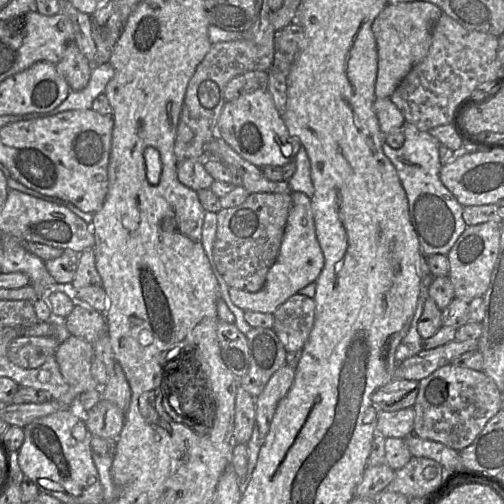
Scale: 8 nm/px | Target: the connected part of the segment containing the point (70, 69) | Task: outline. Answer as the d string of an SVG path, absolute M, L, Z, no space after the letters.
M73 42L67 46L61 60L56 64L56 70L71 91L82 90L92 72L89 61Z

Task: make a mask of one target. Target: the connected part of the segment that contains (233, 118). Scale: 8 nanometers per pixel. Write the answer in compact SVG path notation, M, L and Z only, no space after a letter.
M267 89L256 90L236 100L226 101L217 122L217 133L242 158L259 168L283 167L295 159L302 146L297 138L290 135Z

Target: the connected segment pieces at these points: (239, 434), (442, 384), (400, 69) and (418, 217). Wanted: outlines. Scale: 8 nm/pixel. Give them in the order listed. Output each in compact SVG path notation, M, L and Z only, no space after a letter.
M239 385L235 398L235 416L233 440L237 444L246 444L252 436L255 426L256 405L255 399Z
M452 363L442 366L419 381L417 398L412 407L415 411L413 434L461 451L475 440L487 422L501 410L502 398L502 392L484 371L476 371Z
M411 1L387 4L375 18L372 31L378 52L376 99L389 99L412 68L424 59L431 46L433 27L441 14L440 7L431 2Z
M406 121L402 130L405 135L403 145L394 149L384 143L383 152L394 165L405 190L410 220L417 234L421 253L425 256L432 254L447 256L467 227L462 217L464 207L440 179L440 170L443 166L439 159L440 142L428 131L421 131Z

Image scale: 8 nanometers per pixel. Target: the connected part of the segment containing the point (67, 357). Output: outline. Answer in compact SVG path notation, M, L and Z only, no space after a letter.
M72 335L56 349L60 372L77 395L100 387L91 373L94 356L94 344Z

